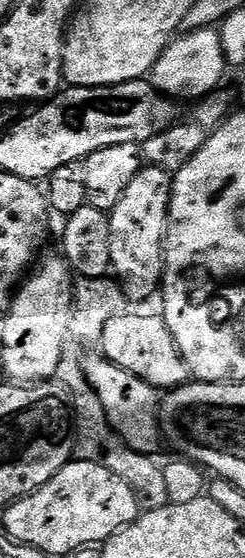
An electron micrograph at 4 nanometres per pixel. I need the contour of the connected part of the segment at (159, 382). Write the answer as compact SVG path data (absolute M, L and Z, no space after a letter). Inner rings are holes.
M160 314L113 315L103 325L99 346L100 354L109 362L127 369L127 373L135 373L135 377L147 381L154 389L172 389L190 382L191 376L175 345L175 337Z

